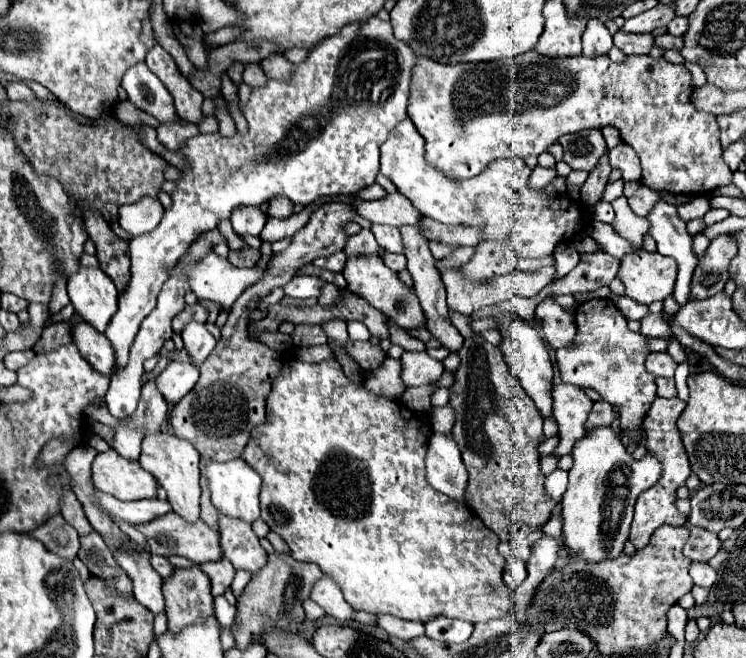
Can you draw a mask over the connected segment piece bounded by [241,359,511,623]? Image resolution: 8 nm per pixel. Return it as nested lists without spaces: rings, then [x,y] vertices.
[[[325,359],[321,363],[287,363],[285,371],[273,381],[273,389],[267,397],[267,423],[253,427],[249,443],[243,451],[243,461],[251,465],[263,479],[261,487],[261,519],[271,527],[271,531],[279,533],[289,549],[291,557],[297,561],[307,561],[319,565],[319,569],[333,577],[353,609],[361,609],[367,613],[389,613],[399,619],[421,621],[427,623],[435,617],[453,617],[465,619],[471,623],[489,621],[495,617],[503,617],[509,609],[511,589],[503,581],[503,567],[505,559],[497,551],[499,539],[493,531],[489,531],[481,519],[471,513],[463,503],[449,499],[447,495],[433,491],[425,479],[425,453],[429,445],[429,433],[423,433],[421,415],[407,409],[401,401],[393,401],[381,395],[375,395],[363,387],[363,383],[353,383],[351,377],[345,375],[341,363],[337,359]]]

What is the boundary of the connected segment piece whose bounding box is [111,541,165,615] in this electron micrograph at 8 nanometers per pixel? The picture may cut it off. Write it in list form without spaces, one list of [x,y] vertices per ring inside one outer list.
[[[133,541],[113,545],[111,553],[115,555],[119,567],[129,575],[133,581],[133,595],[139,603],[143,603],[147,609],[151,609],[155,615],[165,609],[163,595],[161,595],[161,583],[163,579],[159,573],[151,567],[149,551],[141,551],[139,545]]]

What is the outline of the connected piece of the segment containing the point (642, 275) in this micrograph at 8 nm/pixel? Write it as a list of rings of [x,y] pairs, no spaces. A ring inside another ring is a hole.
[[[635,251],[623,257],[621,261],[621,273],[619,279],[625,285],[625,295],[635,299],[637,303],[653,303],[653,301],[663,301],[667,295],[673,293],[673,283],[677,281],[677,263],[673,259],[661,255],[661,253],[649,253],[649,251]]]

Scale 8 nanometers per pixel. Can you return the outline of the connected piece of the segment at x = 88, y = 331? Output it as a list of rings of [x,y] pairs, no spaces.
[[[79,323],[73,329],[73,341],[79,347],[79,353],[89,361],[101,375],[111,375],[115,371],[115,351],[109,339],[99,333],[95,327]]]

